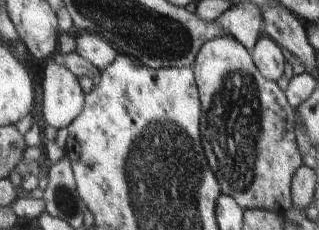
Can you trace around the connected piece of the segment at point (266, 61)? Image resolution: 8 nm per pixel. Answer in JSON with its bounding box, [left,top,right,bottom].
[252,34,286,81]

